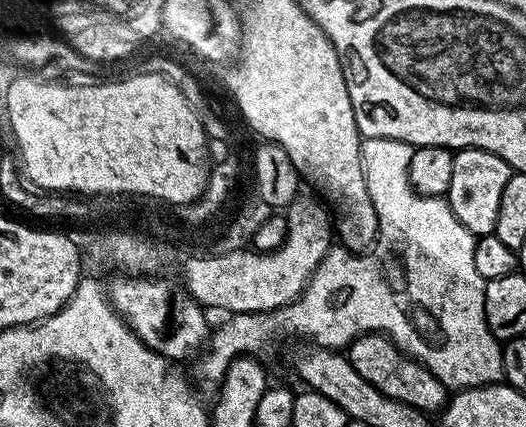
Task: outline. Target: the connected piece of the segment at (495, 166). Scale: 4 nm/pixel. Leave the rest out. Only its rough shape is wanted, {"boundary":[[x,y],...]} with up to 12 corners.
{"boundary":[[453,152],[449,209],[474,238],[493,235],[509,164]]}

